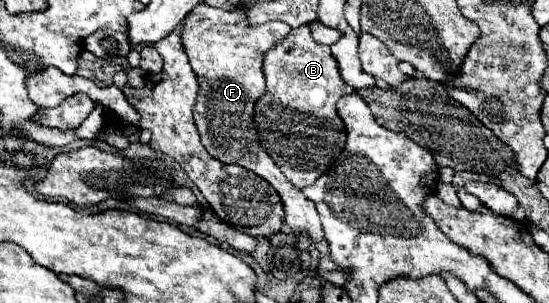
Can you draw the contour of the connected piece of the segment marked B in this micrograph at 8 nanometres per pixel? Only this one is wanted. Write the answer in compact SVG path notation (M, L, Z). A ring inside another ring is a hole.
M310 26L292 30L286 42L266 52L264 76L266 94L254 108L260 142L286 178L296 188L306 188L328 172L342 152L346 130L336 112L336 102L354 88L342 80L330 46L322 46L312 38Z

